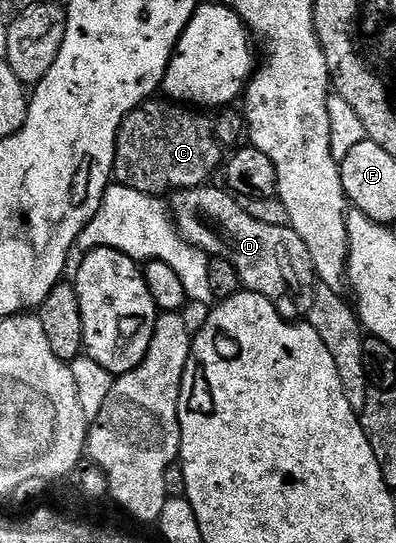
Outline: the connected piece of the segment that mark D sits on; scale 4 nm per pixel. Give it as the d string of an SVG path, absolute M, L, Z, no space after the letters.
M210 188L182 189L173 194L172 216L182 238L190 245L203 249L211 258L232 263L243 286L251 293L277 298L278 277L283 277L290 281L290 293L298 297L302 307L313 303L316 278L304 239L300 239L289 225L270 226L254 219L238 205L238 198L225 188Z

